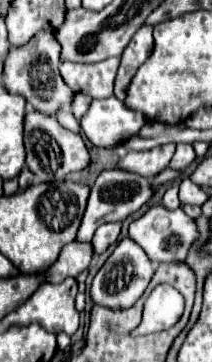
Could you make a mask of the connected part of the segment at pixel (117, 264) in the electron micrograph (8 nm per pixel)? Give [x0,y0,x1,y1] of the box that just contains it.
[91,237,155,307]

